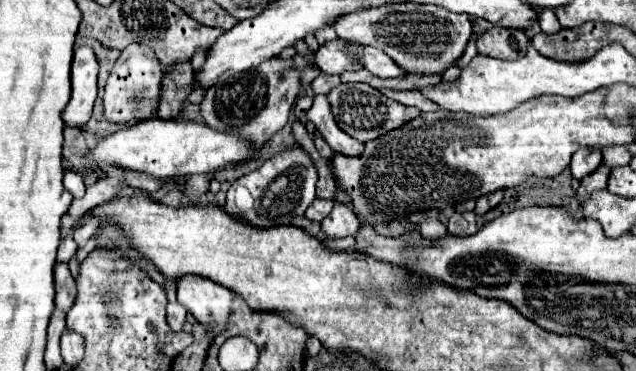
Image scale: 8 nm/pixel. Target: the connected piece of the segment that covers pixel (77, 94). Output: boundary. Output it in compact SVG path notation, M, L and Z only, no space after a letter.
M79 47L71 65L71 99L63 109L63 121L69 127L83 129L91 119L93 101L97 97L99 63L91 47Z

